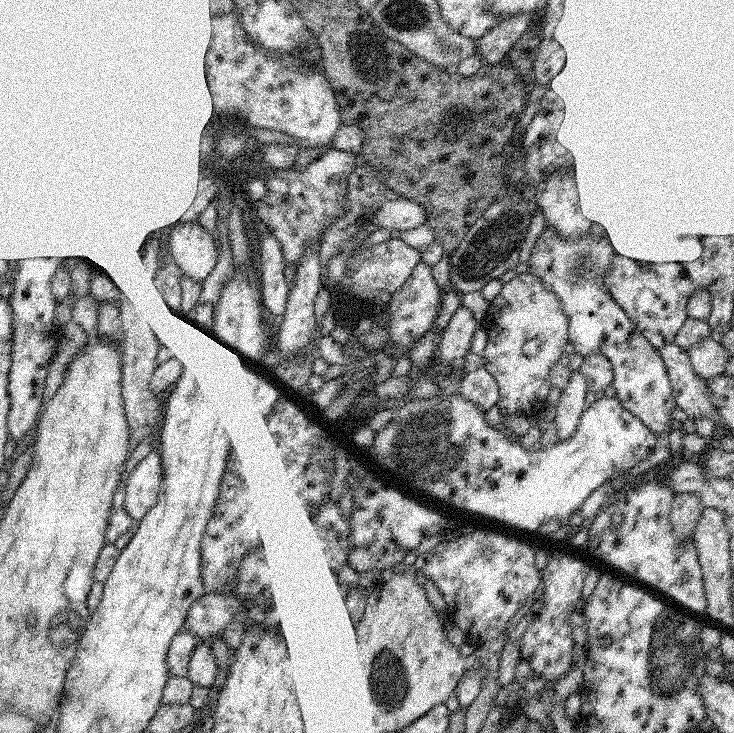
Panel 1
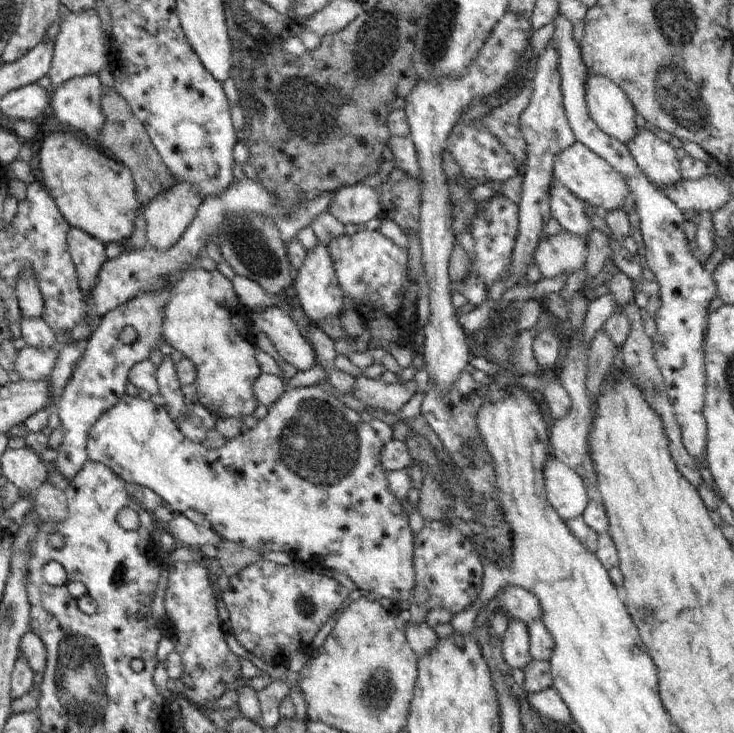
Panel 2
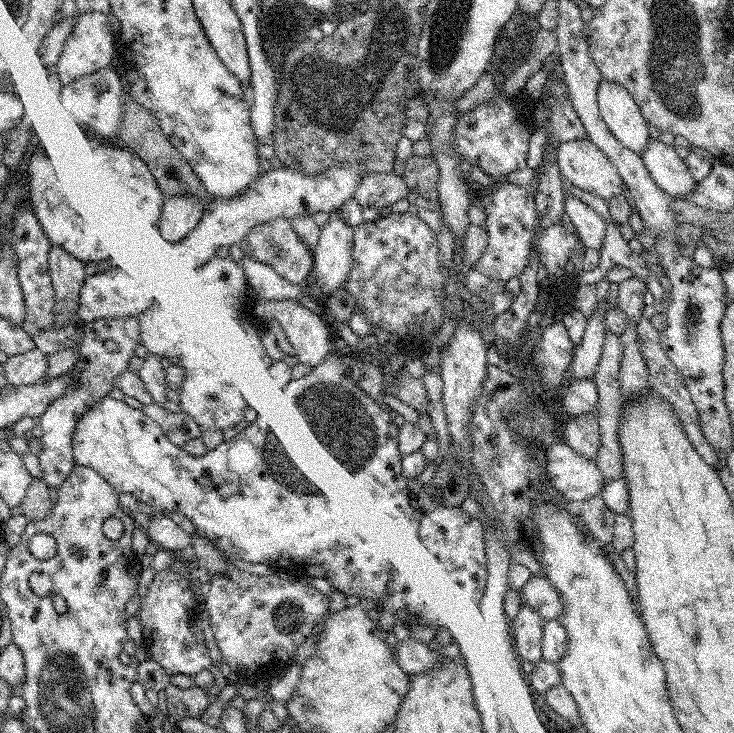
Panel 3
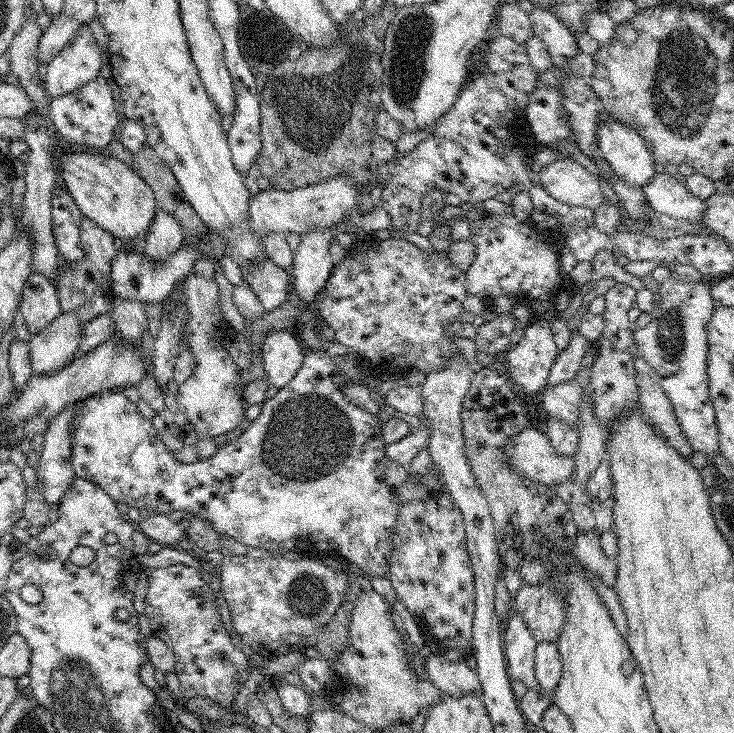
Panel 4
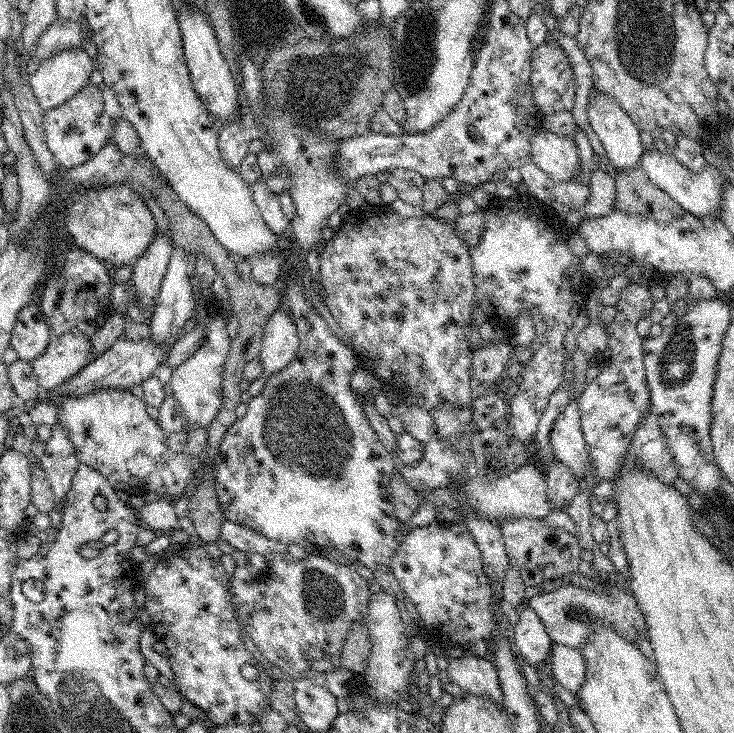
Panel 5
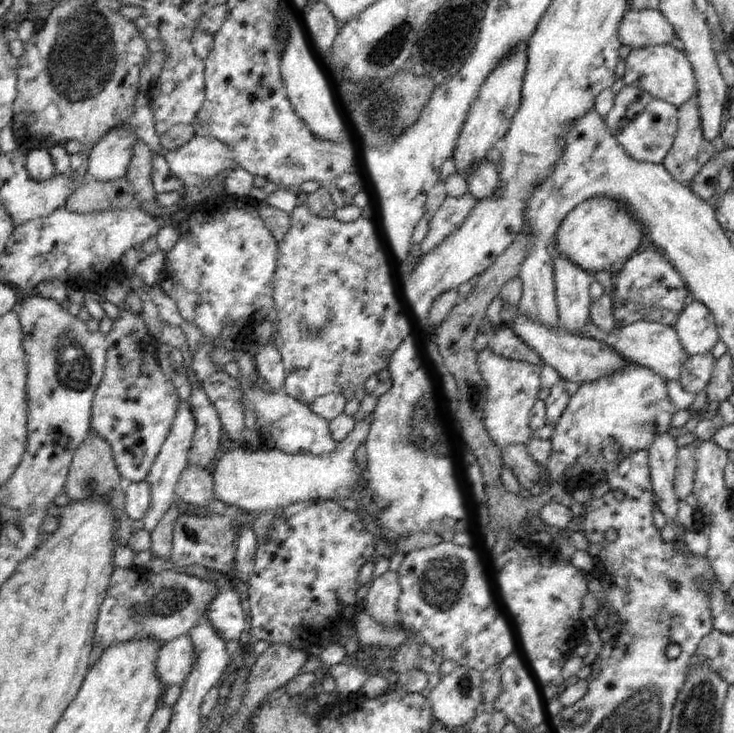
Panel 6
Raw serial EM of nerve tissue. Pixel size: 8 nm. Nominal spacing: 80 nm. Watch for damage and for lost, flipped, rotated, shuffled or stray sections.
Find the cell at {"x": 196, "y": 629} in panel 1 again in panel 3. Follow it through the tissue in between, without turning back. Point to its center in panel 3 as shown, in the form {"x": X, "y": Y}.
{"x": 539, "y": 593}

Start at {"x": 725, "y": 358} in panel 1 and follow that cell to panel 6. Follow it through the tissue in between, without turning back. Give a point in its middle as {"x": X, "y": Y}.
{"x": 655, "y": 347}

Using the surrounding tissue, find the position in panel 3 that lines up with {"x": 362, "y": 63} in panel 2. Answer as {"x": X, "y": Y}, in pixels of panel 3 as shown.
{"x": 379, "y": 51}

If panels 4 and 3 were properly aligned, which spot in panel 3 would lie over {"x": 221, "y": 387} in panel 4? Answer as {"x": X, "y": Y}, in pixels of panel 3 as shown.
{"x": 217, "y": 384}

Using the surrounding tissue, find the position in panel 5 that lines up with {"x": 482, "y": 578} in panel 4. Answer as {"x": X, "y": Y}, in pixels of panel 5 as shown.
{"x": 494, "y": 590}

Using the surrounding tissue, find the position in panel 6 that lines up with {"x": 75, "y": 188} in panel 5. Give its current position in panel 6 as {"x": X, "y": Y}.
{"x": 646, "y": 185}

